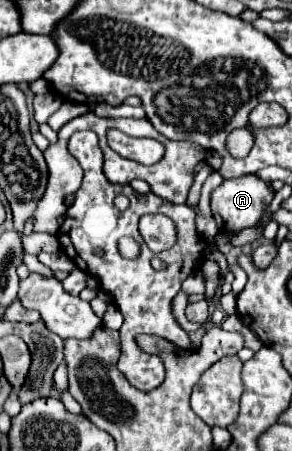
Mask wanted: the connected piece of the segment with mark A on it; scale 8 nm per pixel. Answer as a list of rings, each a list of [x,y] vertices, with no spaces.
[[[246,174],[234,180],[224,180],[212,194],[210,194],[210,206],[212,206],[212,216],[218,224],[218,230],[222,232],[238,232],[242,228],[254,228],[274,198],[274,190],[268,182],[258,178],[256,174]]]

